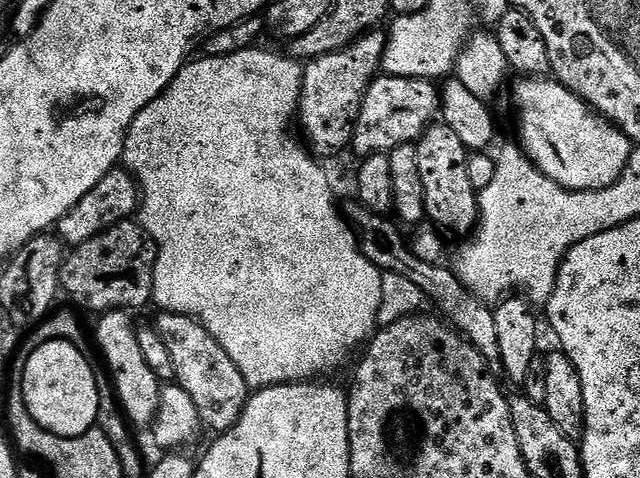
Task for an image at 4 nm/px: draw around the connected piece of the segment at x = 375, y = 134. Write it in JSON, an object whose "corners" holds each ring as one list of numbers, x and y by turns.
{"corners":[[384,74,373,78,360,104,352,133,351,153,367,156,388,154,400,146,411,146,437,121,441,113,441,91,435,81]]}

